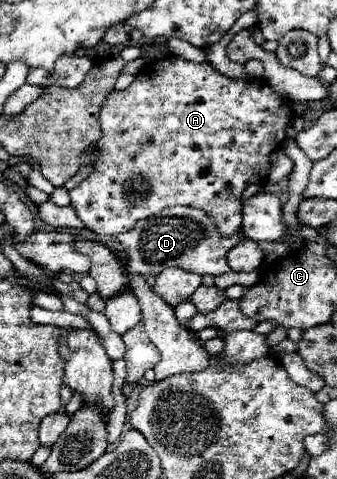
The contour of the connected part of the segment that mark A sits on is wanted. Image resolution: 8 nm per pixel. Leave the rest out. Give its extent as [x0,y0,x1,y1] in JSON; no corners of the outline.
[71,56,291,236]

